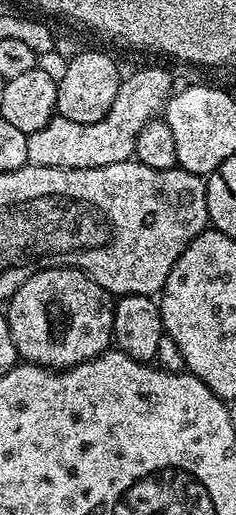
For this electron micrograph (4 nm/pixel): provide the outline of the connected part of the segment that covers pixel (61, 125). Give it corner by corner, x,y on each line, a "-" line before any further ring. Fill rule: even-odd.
140,69
121,80
114,103
98,123
74,123
74,119
54,116
38,131
28,134
26,155
29,165
59,169
110,167
110,163
133,160
138,131
153,120
168,104
174,84
172,74
164,69

